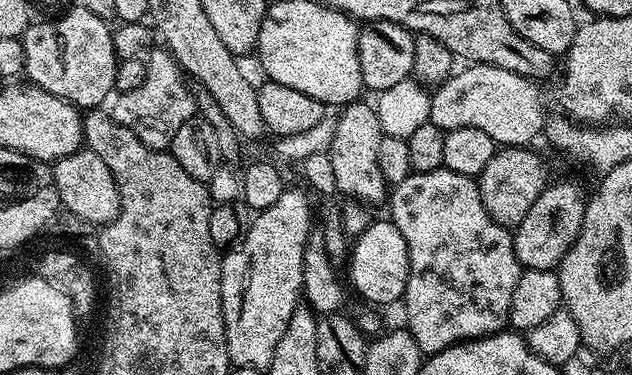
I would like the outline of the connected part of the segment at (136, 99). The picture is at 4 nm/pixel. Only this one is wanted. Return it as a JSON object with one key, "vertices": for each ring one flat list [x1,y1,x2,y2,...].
{"vertices":[[160,46,153,47,147,53,146,63,148,69,142,86,138,86,138,90,119,93,111,101,113,104,110,114,118,123,126,126,126,130,134,130,134,134,138,134,138,138,142,138,146,146,164,150,171,145,174,134,181,128,182,122,197,115,198,100,195,95,192,97,184,85,185,73,168,50]]}

